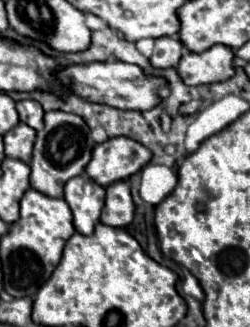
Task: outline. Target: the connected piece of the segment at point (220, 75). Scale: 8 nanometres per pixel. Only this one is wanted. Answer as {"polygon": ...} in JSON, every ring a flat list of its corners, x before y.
{"polygon":[[216,44,202,54,184,52,176,70,184,80,184,84,190,86,224,82,234,76,232,60,234,60,234,52,228,46]]}

